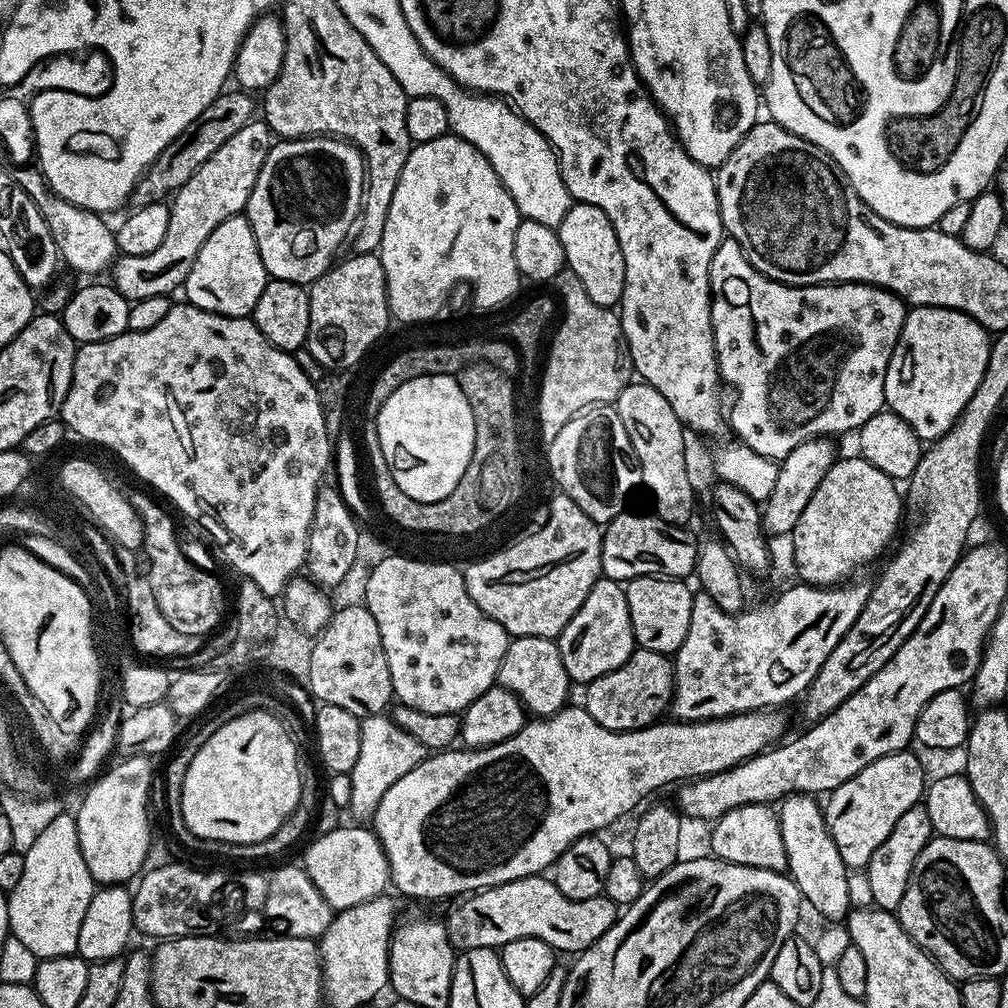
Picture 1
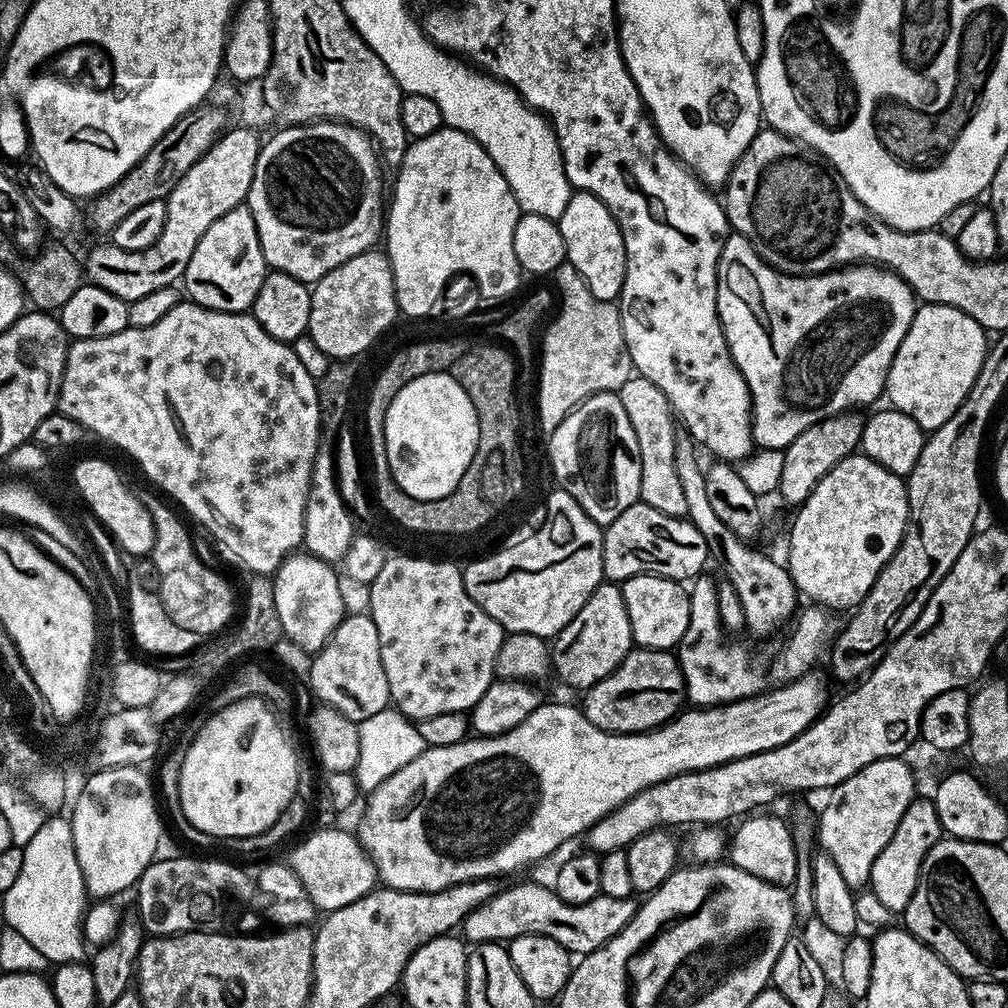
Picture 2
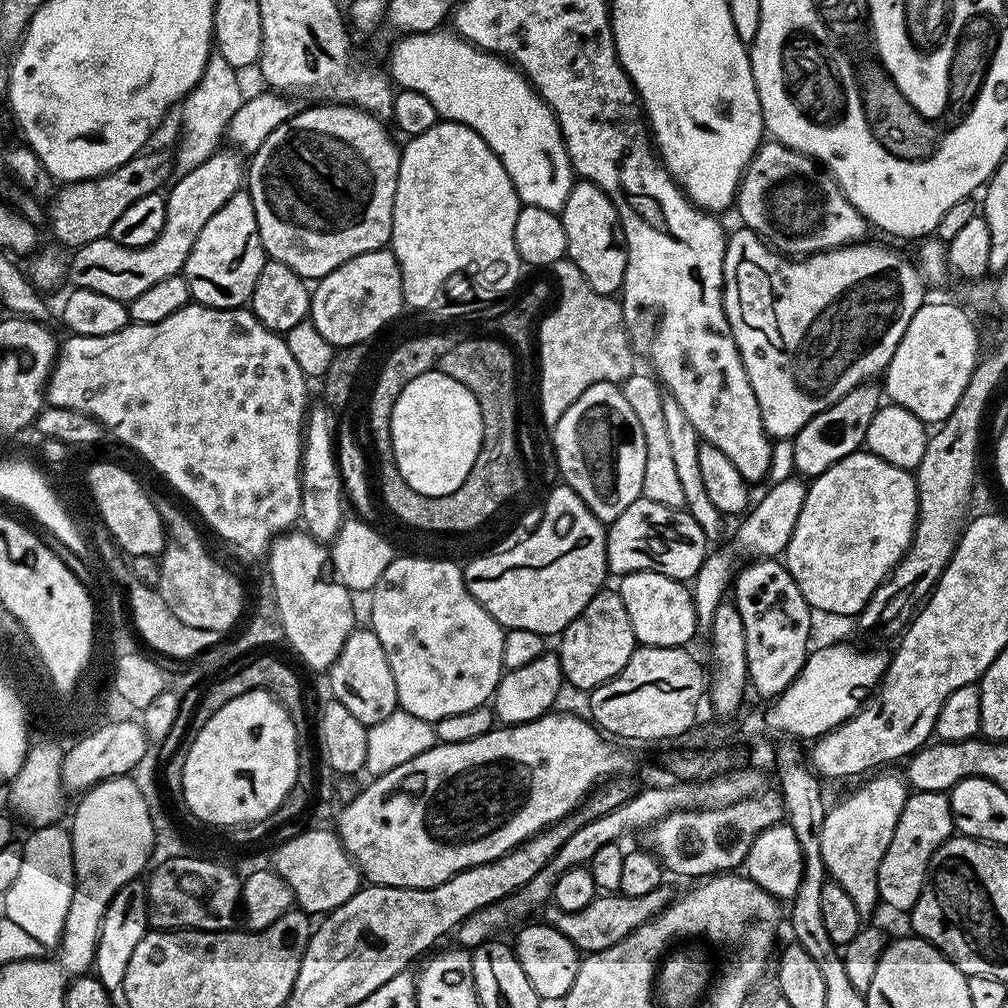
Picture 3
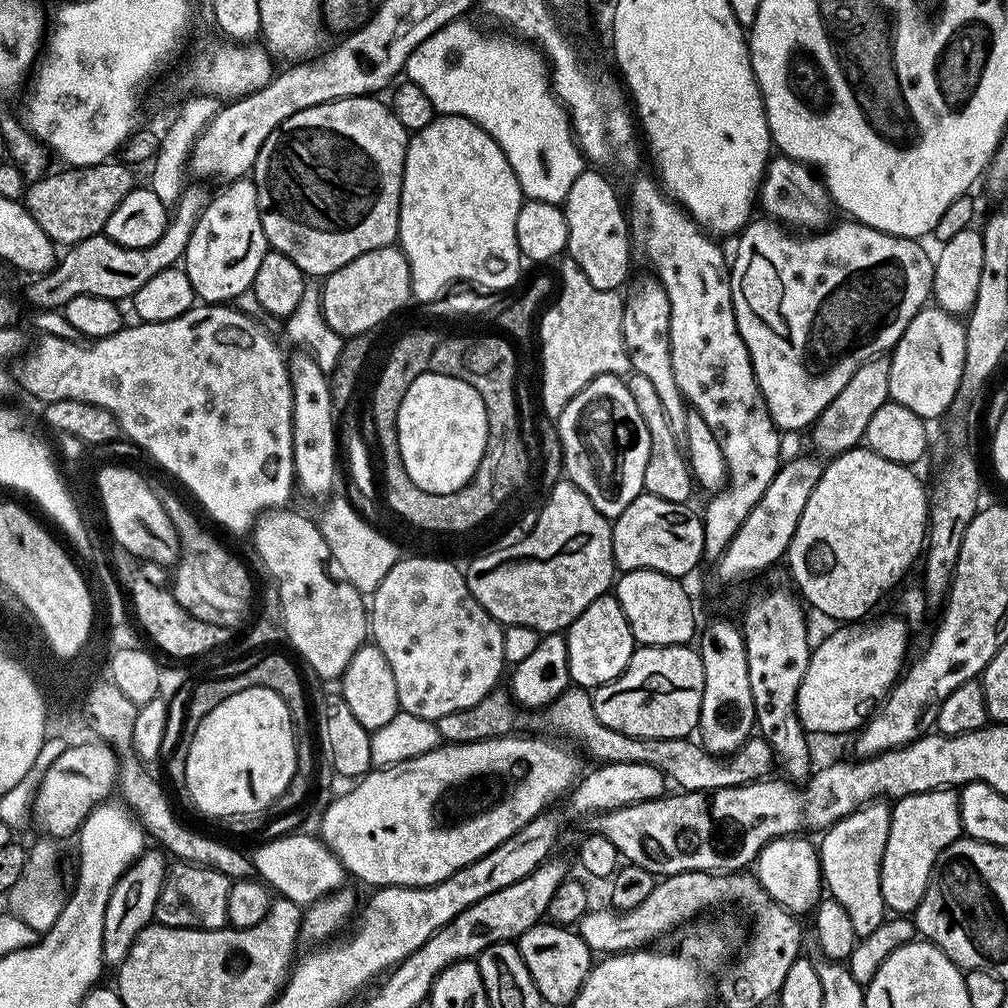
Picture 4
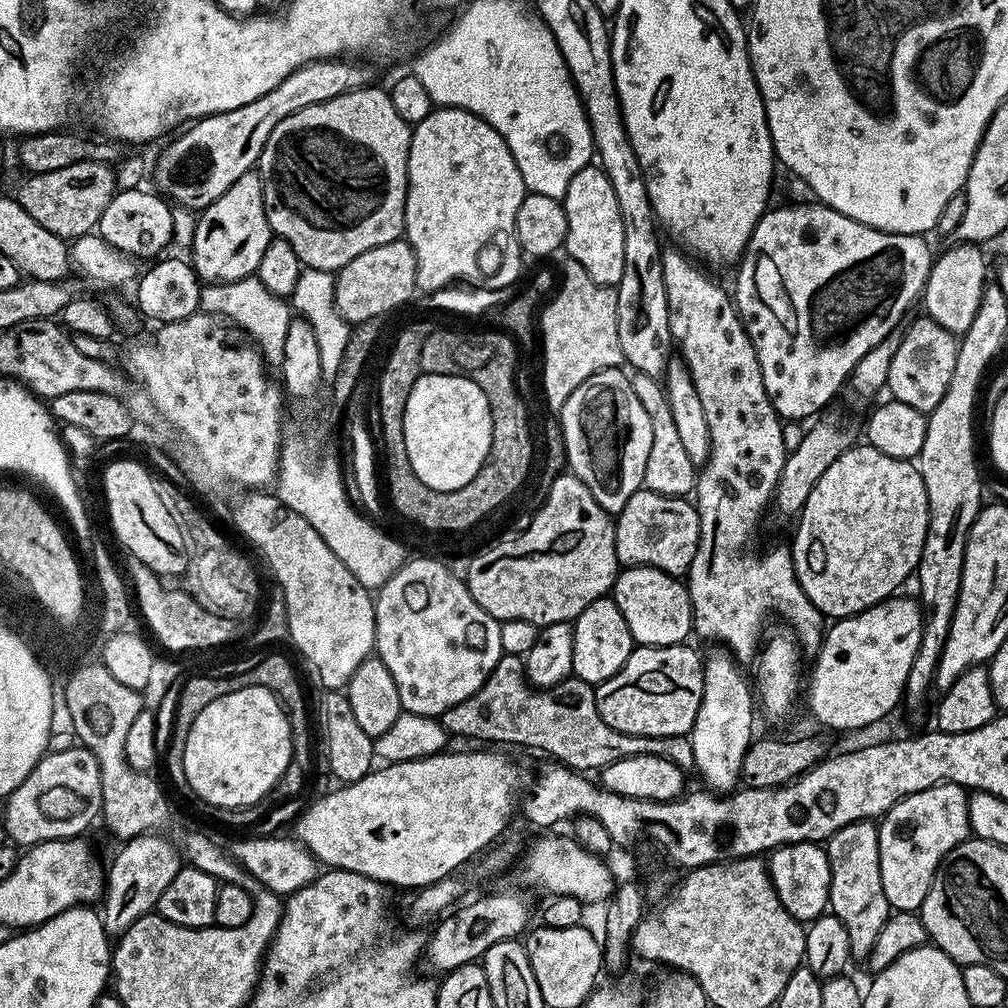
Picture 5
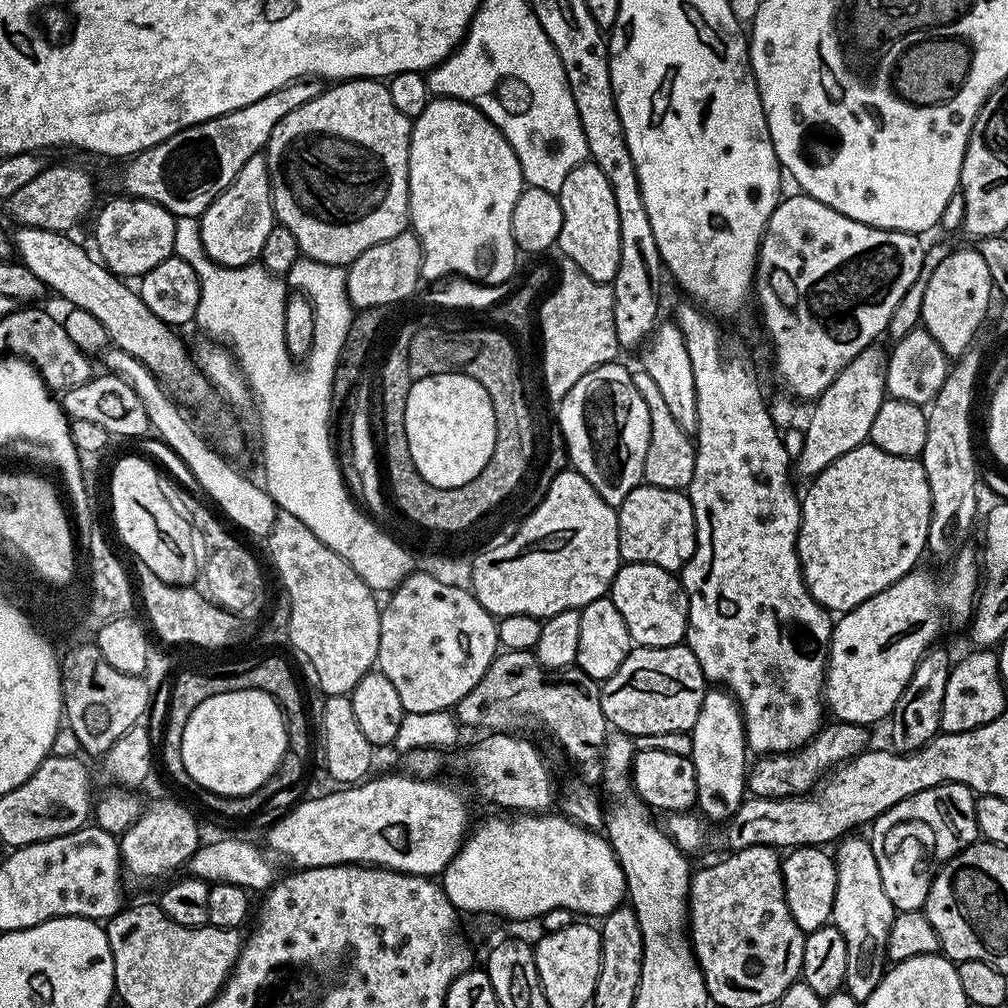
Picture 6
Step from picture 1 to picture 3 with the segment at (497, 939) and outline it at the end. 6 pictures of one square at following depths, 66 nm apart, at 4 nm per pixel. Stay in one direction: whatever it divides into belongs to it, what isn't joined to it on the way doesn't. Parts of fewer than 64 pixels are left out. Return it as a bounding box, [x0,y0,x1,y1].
[547,886,674,954]

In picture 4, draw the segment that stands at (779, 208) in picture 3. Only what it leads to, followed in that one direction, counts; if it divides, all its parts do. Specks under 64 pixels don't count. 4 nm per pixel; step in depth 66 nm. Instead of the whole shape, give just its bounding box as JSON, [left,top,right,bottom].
[758,154,834,230]

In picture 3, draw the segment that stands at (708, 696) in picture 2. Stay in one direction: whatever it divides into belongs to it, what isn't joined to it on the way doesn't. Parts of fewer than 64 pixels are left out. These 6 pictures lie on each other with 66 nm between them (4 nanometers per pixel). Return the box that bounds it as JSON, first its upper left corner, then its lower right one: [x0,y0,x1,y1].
[690,478,808,625]

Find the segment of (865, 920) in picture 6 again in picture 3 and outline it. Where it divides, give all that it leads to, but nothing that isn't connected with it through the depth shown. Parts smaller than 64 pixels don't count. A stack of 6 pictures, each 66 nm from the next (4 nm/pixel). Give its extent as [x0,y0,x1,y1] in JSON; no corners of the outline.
[821,770,910,918]

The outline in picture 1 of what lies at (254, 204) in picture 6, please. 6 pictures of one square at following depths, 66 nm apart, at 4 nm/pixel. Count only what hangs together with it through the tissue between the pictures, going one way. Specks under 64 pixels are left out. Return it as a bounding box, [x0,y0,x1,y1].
[182,215,270,317]

